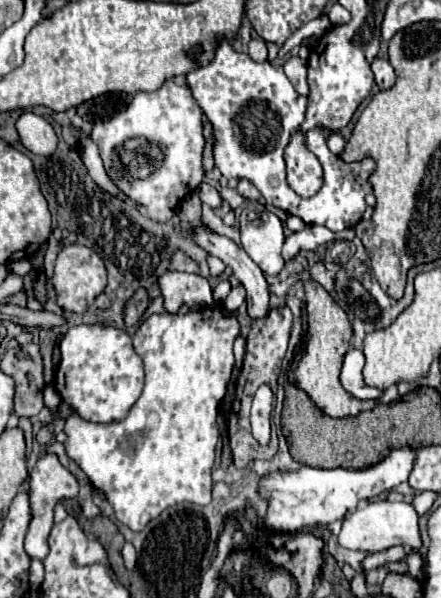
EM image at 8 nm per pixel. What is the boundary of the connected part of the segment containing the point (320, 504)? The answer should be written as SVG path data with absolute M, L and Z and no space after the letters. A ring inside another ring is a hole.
M400 448L392 450L390 456L386 456L376 466L370 466L366 470L346 470L346 468L312 468L312 466L300 466L298 470L284 472L274 470L266 474L258 482L258 494L268 502L266 512L266 530L270 532L300 532L304 526L326 526L330 522L342 520L348 512L352 512L360 500L370 500L380 496L382 492L388 492L396 488L400 482L408 480L414 464L414 450L412 448Z

